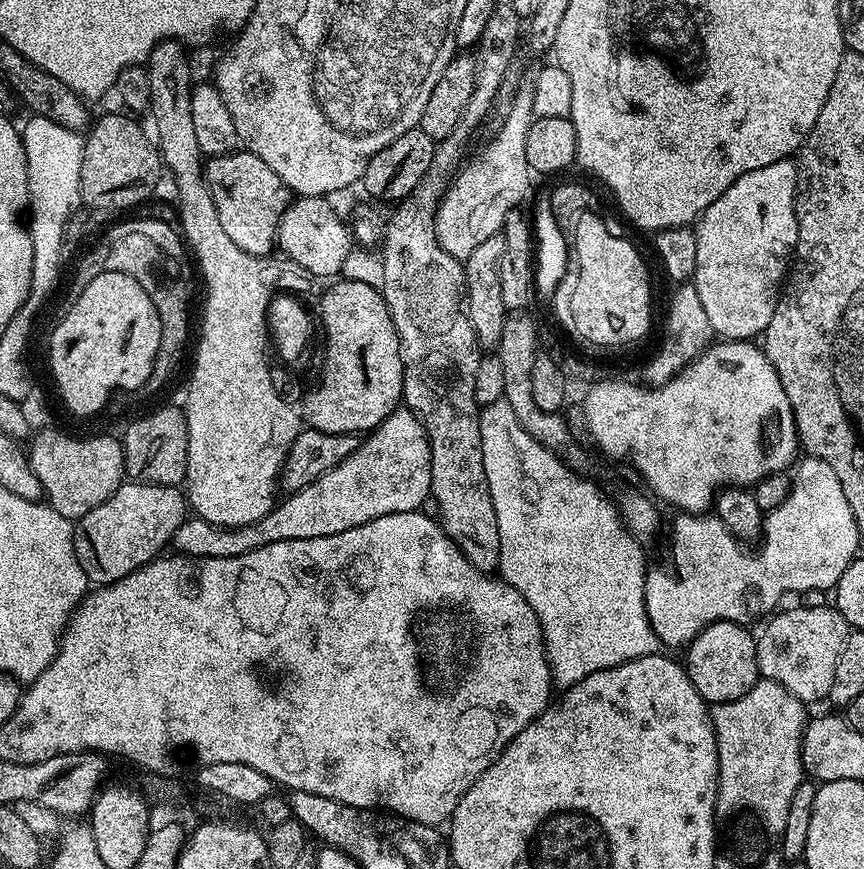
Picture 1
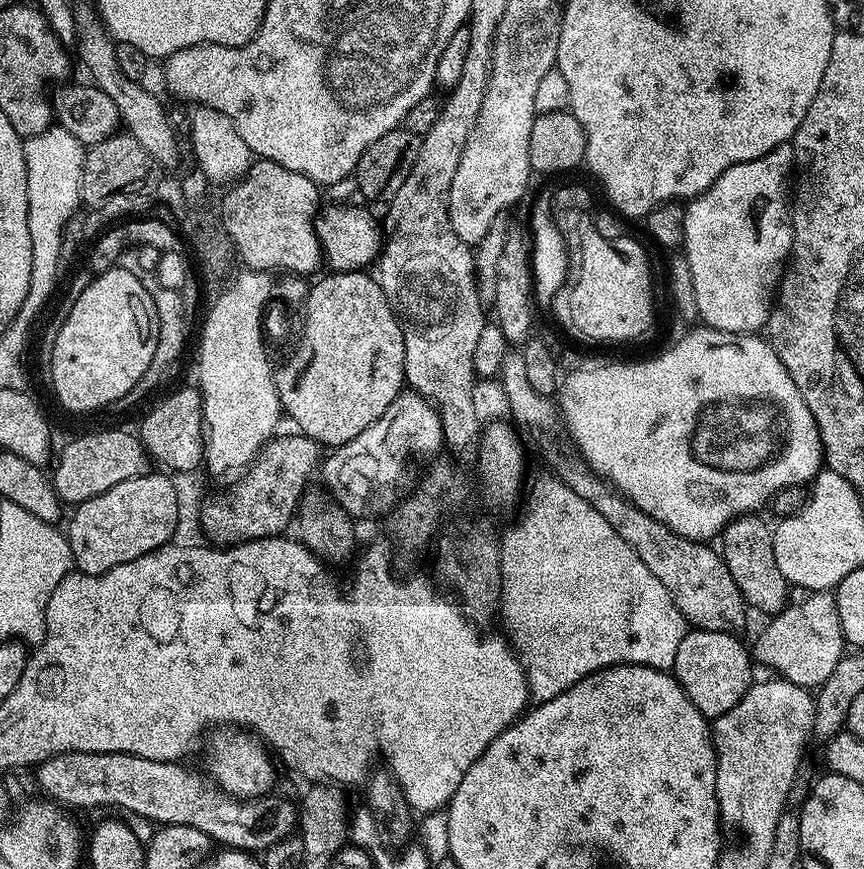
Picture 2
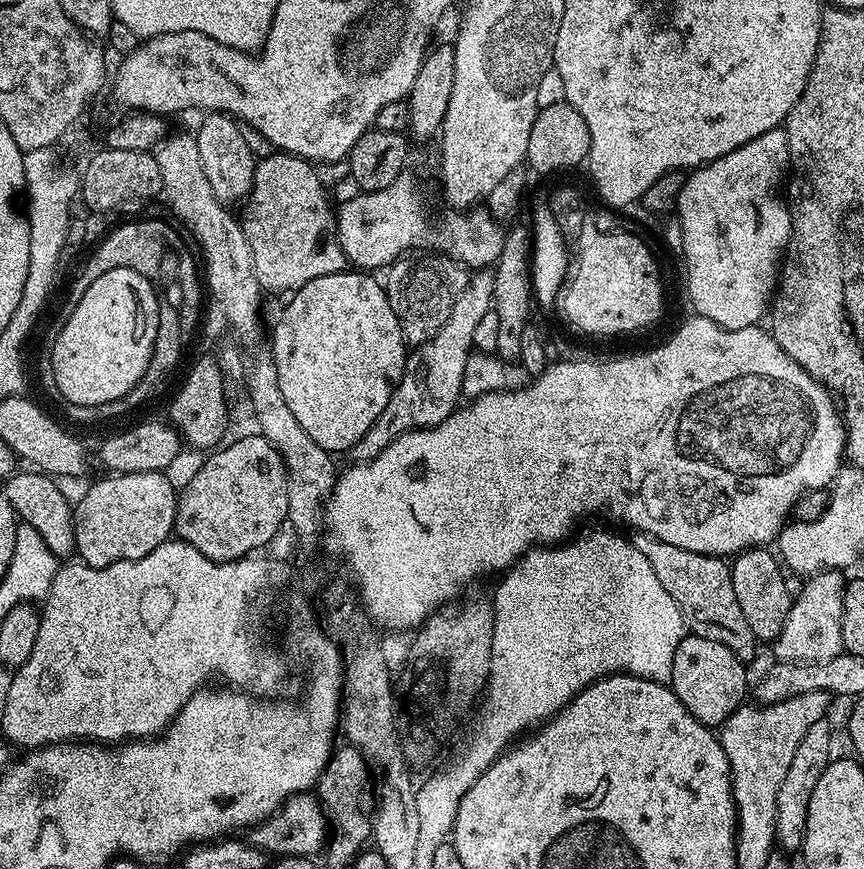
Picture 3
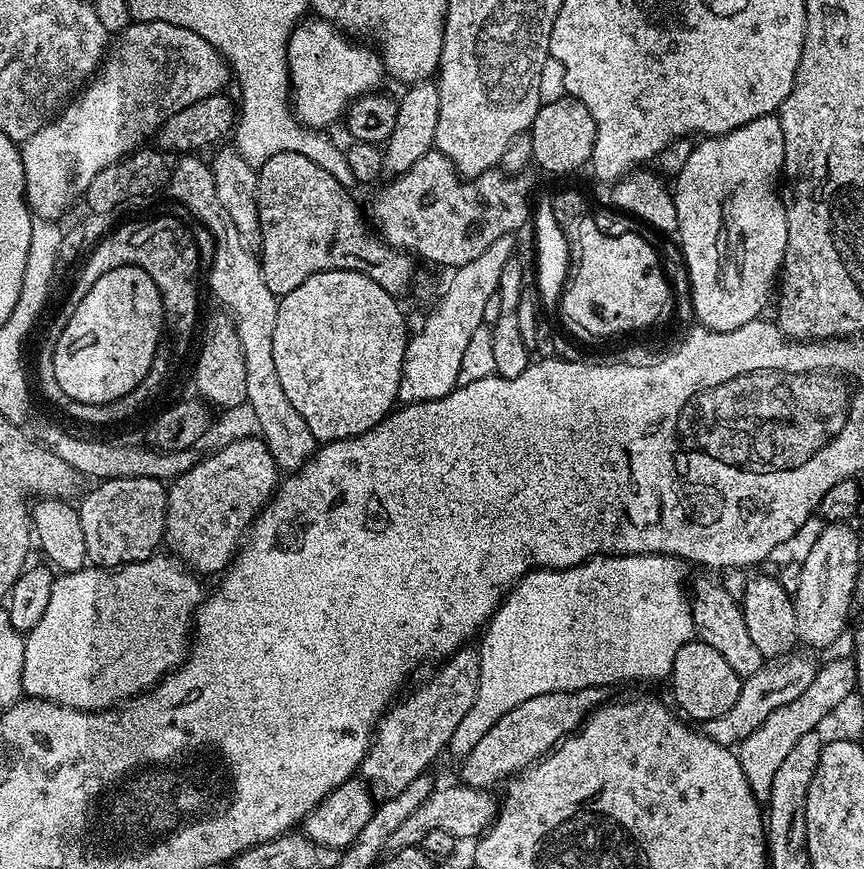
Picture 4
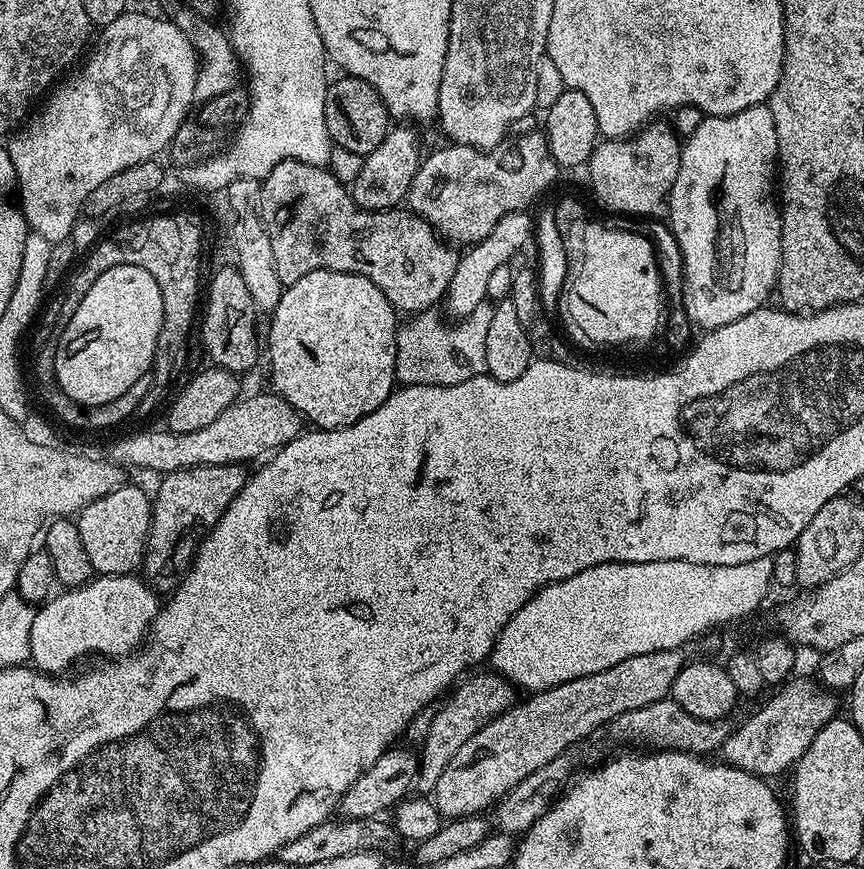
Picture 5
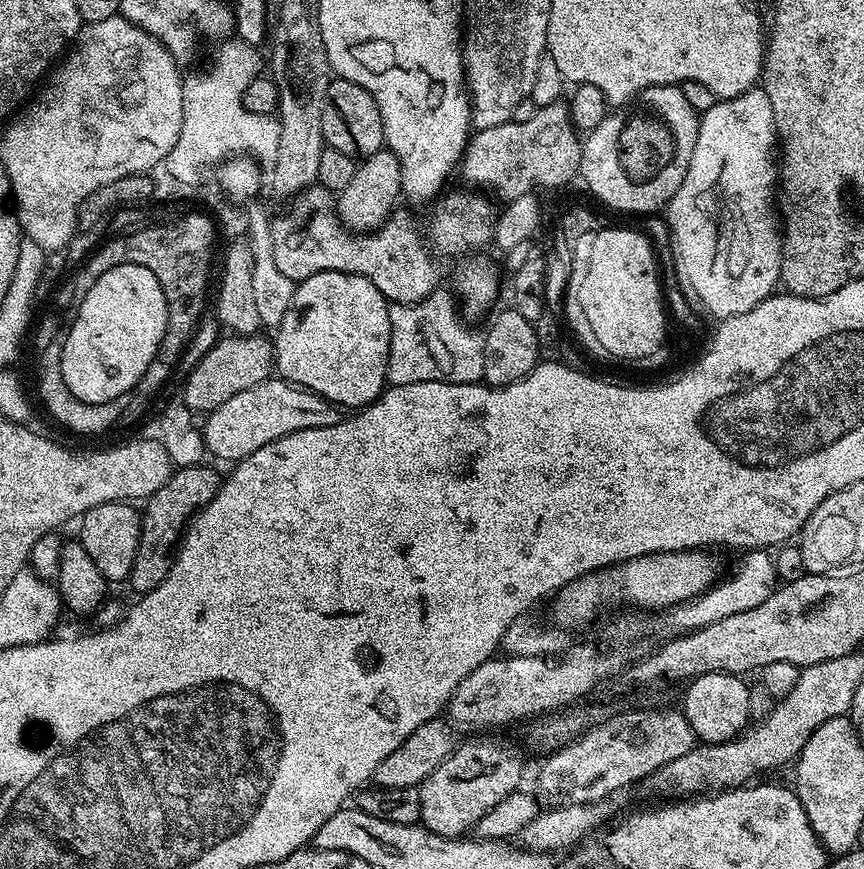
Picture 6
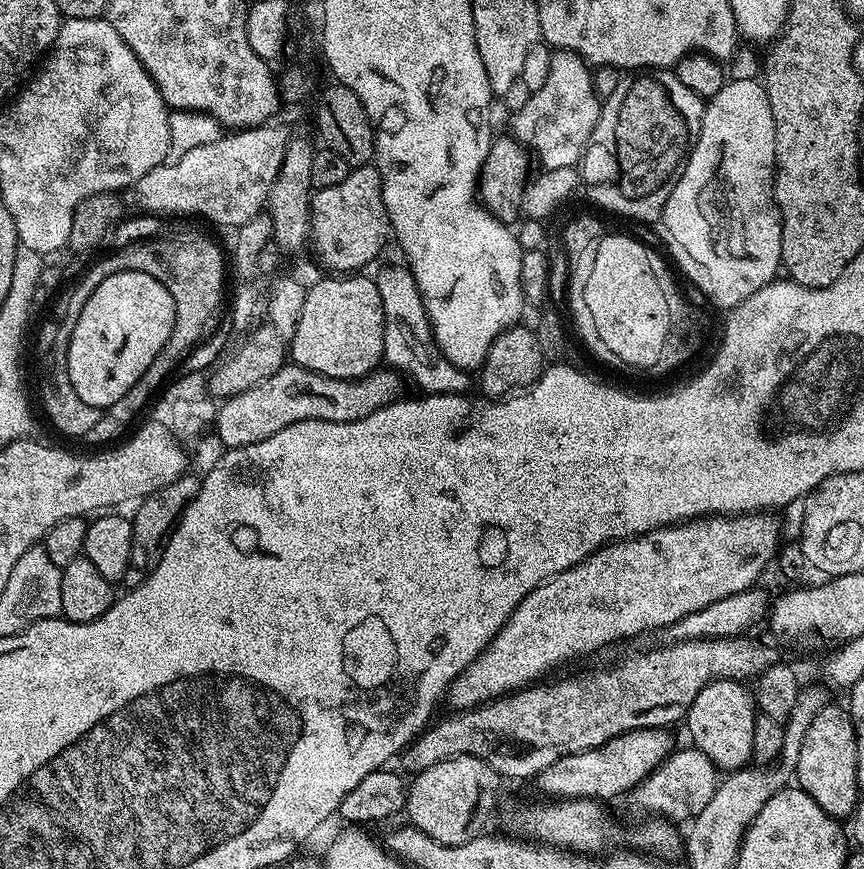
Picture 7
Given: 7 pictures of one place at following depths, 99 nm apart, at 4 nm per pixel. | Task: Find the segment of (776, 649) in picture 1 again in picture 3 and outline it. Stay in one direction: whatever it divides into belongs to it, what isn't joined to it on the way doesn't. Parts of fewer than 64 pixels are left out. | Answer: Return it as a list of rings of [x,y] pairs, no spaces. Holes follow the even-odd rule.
[[[825,570],[807,577],[801,592],[795,593],[790,614],[771,645],[777,661],[786,664],[821,664],[844,652],[842,642],[842,598],[846,576],[840,570]]]

